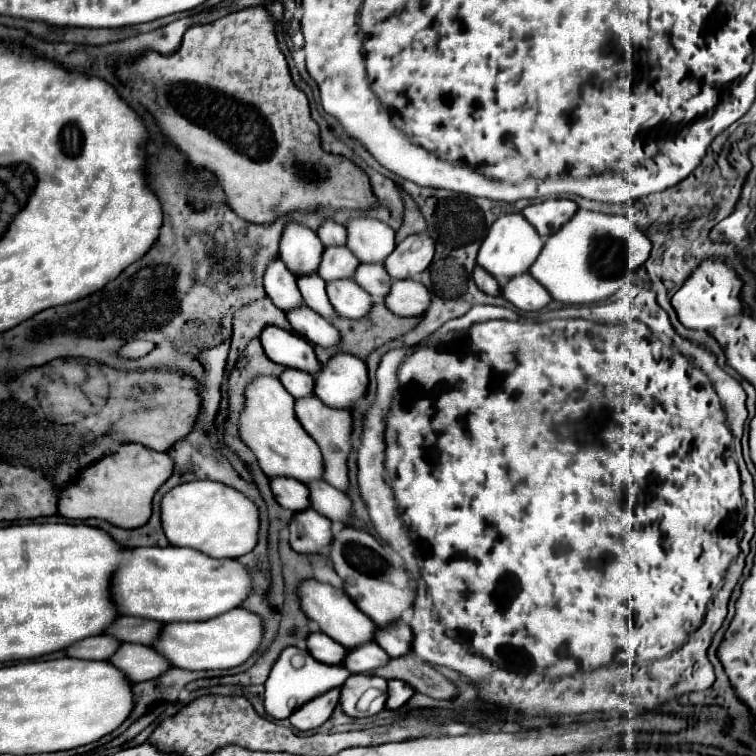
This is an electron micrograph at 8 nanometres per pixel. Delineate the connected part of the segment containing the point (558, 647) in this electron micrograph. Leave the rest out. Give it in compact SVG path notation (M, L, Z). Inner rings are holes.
M641 287L641 289L643 289L643 291L649 291L649 293L651 293L651 295L649 295L649 301L643 301L643 319L645 319L645 313L647 313L647 311L653 311L653 317L655 317L655 323L653 323L653 325L651 325L651 327L649 327L649 325L645 325L645 323L641 323L641 321L633 321L633 323L621 323L621 325L601 325L601 323L595 323L595 321L587 321L587 317L585 317L585 313L587 313L587 307L595 307L595 305L579 305L579 307L563 307L563 309L557 309L557 311L549 311L549 313L547 313L547 317L573 317L573 315L577 315L577 317L581 317L581 315L583 315L583 319L569 319L569 340L568 340L568 339L567 339L567 323L557 323L557 329L555 329L555 327L553 327L553 323L531 323L531 321L505 321L505 319L513 319L513 311L511 311L511 309L505 309L505 307L495 307L495 305L473 305L473 307L471 307L471 309L469 309L469 311L467 311L467 313L465 313L465 315L463 315L463 317L457 317L457 319L451 319L451 321L447 321L447 323L445 323L445 325L443 325L443 333L449 333L449 331L457 331L457 333L449 333L449 335L445 335L445 337L441 337L441 339L435 339L435 341L431 341L431 343L421 343L421 345L417 345L417 349L415 349L415 351L413 351L413 353L411 353L411 355L409 355L409 359L405 359L405 361L403 361L403 363L401 363L401 367L399 367L399 371L397 371L397 379L399 379L399 387L397 387L397 393L395 393L395 395L375 395L375 403L373 403L373 405L371 405L371 407L369 407L369 409L367 409L367 411L365 411L365 413L363 413L363 433L361 433L361 447L359 447L359 453L357 453L357 467L359 467L359 471L357 471L357 485L359 485L359 495L361 495L361 499L363 499L363 503L365 503L365 507L367 507L367 513L369 513L369 517L371 517L371 523L373 523L373 527L375 527L375 531L377 531L377 535L379 535L379 537L381 537L381 541L385 541L385 543L387 543L387 545L389 545L389 547L391 547L391 549L393 549L393 551L397 551L397 553L399 553L399 555L401 555L401 557L403 557L403 559L405 559L405 569L407 569L407 573L409 573L409 575L411 575L411 579L413 579L413 583L415 583L415 591L417 591L417 595L415 595L415 601L413 601L413 611L415 611L415 613L413 613L413 619L411 619L411 621L409 621L409 627L411 627L411 631L413 631L413 643L411 643L411 649L413 649L413 653L415 653L415 655L417 655L417 657L421 657L421 659L423 659L423 661L427 661L427 663L431 663L431 665L443 665L443 667L449 667L449 669L453 669L453 671L457 671L457 673L459 673L459 675L463 675L463 677L465 677L465 679L467 679L467 681L469 681L469 683L473 683L473 685L477 685L477 687L475 687L475 689L477 689L477 693L479 693L479 699L483 699L483 701L485 701L485 703L491 703L491 705L499 705L499 707L507 707L507 709L515 709L515 711L519 711L519 713L523 713L523 715L529 715L529 717L537 717L537 715L539 715L539 717L545 717L545 716L547 716L547 717L552 717L552 716L555 716L555 715L571 715L571 713L589 713L589 711L615 711L615 709L617 709L617 711L623 711L623 713L631 713L631 711L635 711L635 709L643 709L643 711L655 711L655 709L657 709L657 707L661 707L661 705L663 705L663 703L669 703L669 701L673 701L673 693L657 693L657 691L673 691L673 685L675 685L675 689L677 689L677 695L675 695L675 699L677 699L677 697L679 697L679 695L685 695L685 693L691 693L691 691L705 691L705 689L709 689L709 687L711 687L711 685L713 685L713 681L715 681L715 673L713 673L713 667L711 667L711 663L709 663L709 659L707 659L707 649L709 649L709 645L711 645L711 639L713 639L713 633L715 633L715 631L717 631L717 629L719 629L719 627L721 627L721 623L723 623L723 619L725 619L725 615L727 615L727 601L729 601L729 595L731 595L731 591L733 591L733 587L735 587L735 583L737 583L737 581L739 581L739 577L741 577L741 573L743 573L743 567L745 567L745 557L747 557L747 553L749 553L749 546L750 546L750 541L751 541L751 539L752 539L752 537L753 537L753 534L754 534L754 516L755 516L755 486L754 486L754 482L753 482L753 477L752 477L752 475L751 475L751 474L750 474L750 472L749 472L749 471L748 471L748 469L747 469L747 466L746 466L746 463L745 463L745 460L744 460L744 458L743 458L743 454L742 454L742 446L741 446L741 439L742 439L742 436L743 436L743 430L744 430L744 425L745 425L745 422L746 422L746 420L747 420L747 418L748 418L748 410L747 410L747 409L745 409L745 391L743 391L743 387L741 387L741 385L739 385L739 381L737 381L737 379L733 379L733 377L731 377L731 375L727 375L727 373L725 373L725 371L723 371L723 369L721 369L721 367L717 367L717 359L715 359L715 355L713 355L713 353L709 353L709 351L705 351L705 349L701 349L701 351L697 351L697 349L699 349L699 345L695 345L695 343L687 343L687 341L685 341L685 339L683 339L683 337L679 337L679 335L677 335L677 333L675 333L675 331L673 331L673 325L671 325L671 321L669 321L669 315L667 315L667 313L665 313L665 311L663 311L663 309L661 309L661 307L659 307L659 305L657 305L657 303L655 303L655 299L653 299L653 291L651 291L651 289L647 289L647 287ZM577 347L579 347L579 351L580 351L580 352L581 352L581 353L582 353L582 354L581 354L581 355L575 355L575 357L571 357L571 355L569 355L569 363L571 363L571 365L575 365L575 371L567 371L567 348L577 348ZM591 407L595 407L595 411L603 411L603 415L607 415L607 411L611 411L611 427L607 427L607 423L603 423L603 431L599 431L599 443L591 443L591 447L579 447L579 445L577 445L577 443L575 443L575 441L573 441L573 439L571 439L571 435L573 435L573 433L571 433L571 429L567 429L567 431L565 431L565 439L559 439L559 437L557 437L557 433L555 433L555 427L557 427L557 425L561 425L561 423L565 423L565 421L567 421L567 419L579 419L579 415L583 415L583 411L591 411ZM741 521L743 521L743 524L742 524L742 528L743 528L743 533L741 533L741 529L735 529L735 523L741 523ZM435 613L439 613L439 617L441 617L441 621L443 621L443 625L445 625L445 627L447 627L447 629L459 629L459 631L467 631L467 635L469 635L469 647L471 647L471 649L473 649L473 653L471 653L471 651L469 651L469 649L465 649L465 647L463 647L463 645L459 645L459 643L457 643L457 641L453 641L453 639L449 639L449 637L447 637L447 635L445 635L445 631L443 631L443 625L441 625L441 621L439 621L439 617L437 617L437 615L435 615ZM609 663L619 663L619 665L626 665L626 666L629 666L629 667L632 667L632 668L633 668L633 666L635 666L635 665L640 665L640 666L641 666L641 667L639 667L639 671L637 671L637 675L633 675L633 677L629 677L629 679L625 679L625 681L623 681L623 693L611 693L611 679L615 679L615 681L617 681L617 683L619 683L619 671L621 671L621 667L605 667L605 665L609 665Z

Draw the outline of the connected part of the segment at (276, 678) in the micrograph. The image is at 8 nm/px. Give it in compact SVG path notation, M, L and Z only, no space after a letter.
M285 647L279 655L279 659L275 661L269 679L265 681L265 709L267 715L271 715L273 719L287 719L295 709L299 709L301 705L305 705L307 701L315 699L317 695L341 687L347 681L347 667L339 665L325 665L315 661L305 649L297 649L297 647Z

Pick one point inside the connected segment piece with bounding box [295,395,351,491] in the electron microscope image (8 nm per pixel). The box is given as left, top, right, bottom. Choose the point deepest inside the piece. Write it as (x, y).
(331, 428)

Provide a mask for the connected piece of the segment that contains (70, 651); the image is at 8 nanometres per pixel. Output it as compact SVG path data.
M97 635L97 637L87 637L71 647L67 647L65 655L75 657L75 659L87 659L87 661L105 661L109 659L119 647L119 641L107 635Z

